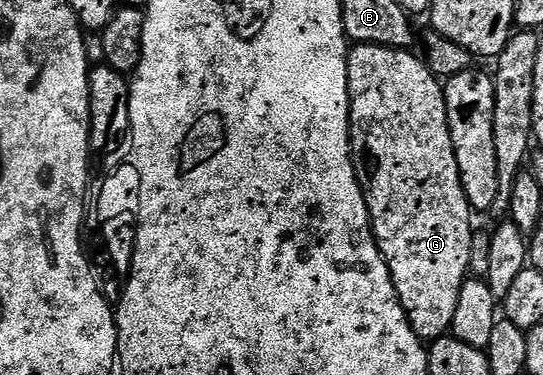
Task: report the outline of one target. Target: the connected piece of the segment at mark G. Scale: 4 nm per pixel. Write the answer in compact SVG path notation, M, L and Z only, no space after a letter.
M357 44L348 51L348 78L349 78L349 148L353 160L353 171L361 184L361 191L365 194L365 206L369 210L369 224L373 232L373 241L376 242L381 257L389 266L389 279L393 282L397 300L409 320L409 327L422 340L436 340L450 333L455 314L455 304L459 300L461 286L467 281L465 274L465 254L461 251L461 241L465 238L465 221L471 215L471 207L465 198L461 187L461 178L457 174L457 161L453 152L453 145L449 136L449 125L445 112L445 95L442 83L434 76L424 61L417 58L408 49L395 50L392 46L367 46Z

